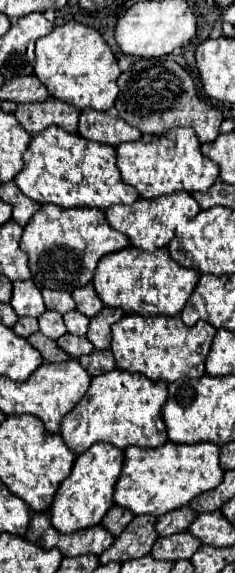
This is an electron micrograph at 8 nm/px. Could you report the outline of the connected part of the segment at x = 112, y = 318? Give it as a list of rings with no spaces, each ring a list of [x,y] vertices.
[[[103,307],[103,311],[99,311],[91,323],[89,323],[89,331],[87,331],[87,339],[95,345],[95,349],[103,351],[109,349],[111,343],[111,325],[117,323],[125,313],[121,309],[113,309],[113,307]]]

